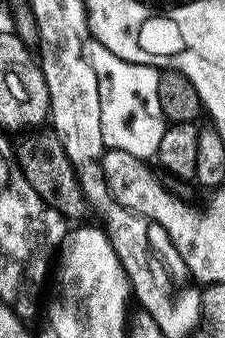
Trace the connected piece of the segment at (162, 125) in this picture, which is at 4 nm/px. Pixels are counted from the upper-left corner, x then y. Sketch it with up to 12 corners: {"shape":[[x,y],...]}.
{"shape":[[92,38],[105,148],[149,162],[167,122],[161,72]]}

